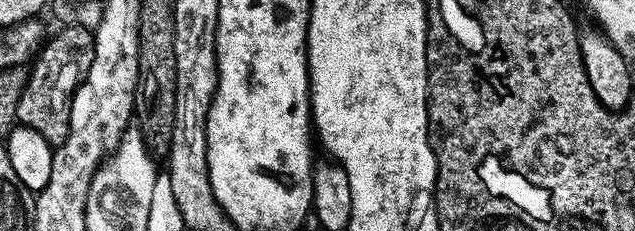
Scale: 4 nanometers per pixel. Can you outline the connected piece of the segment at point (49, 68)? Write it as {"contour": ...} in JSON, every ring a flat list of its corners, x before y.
{"contour":[[77,24,69,25,64,27,54,39,51,37,39,49,29,67,26,86,22,89,18,105,17,121,21,125,35,129,54,148,64,144,68,136,70,105,76,88,86,78,88,68,92,68,92,56,94,55,93,33,87,27]]}

